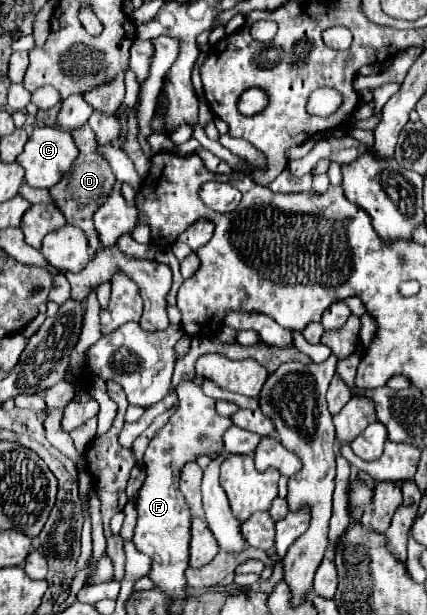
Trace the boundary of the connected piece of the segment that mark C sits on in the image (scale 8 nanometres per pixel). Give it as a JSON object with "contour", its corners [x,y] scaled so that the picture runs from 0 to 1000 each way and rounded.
{"contour":[[[84,207],[42,265],[61,278],[61,298],[89,307],[117,307],[164,275],[178,259],[178,236],[164,216],[131,207]]]}

